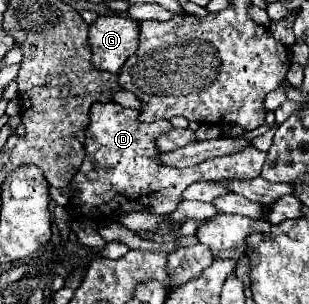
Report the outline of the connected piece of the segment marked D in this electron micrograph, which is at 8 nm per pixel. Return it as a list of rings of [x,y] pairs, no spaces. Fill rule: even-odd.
[[[113,101],[93,103],[83,143],[85,159],[71,181],[71,187],[75,189],[71,205],[81,205],[81,213],[89,213],[91,207],[97,207],[103,215],[109,217],[131,211],[167,215],[177,209],[177,205],[183,201],[181,193],[191,183],[207,179],[233,179],[227,175],[235,175],[235,179],[251,179],[259,175],[267,159],[267,153],[257,151],[255,147],[247,147],[245,151],[207,159],[199,165],[185,169],[165,167],[157,161],[159,151],[155,147],[155,139],[167,133],[171,129],[171,123],[163,119],[155,123],[139,123],[137,117],[137,109],[127,109]]]

